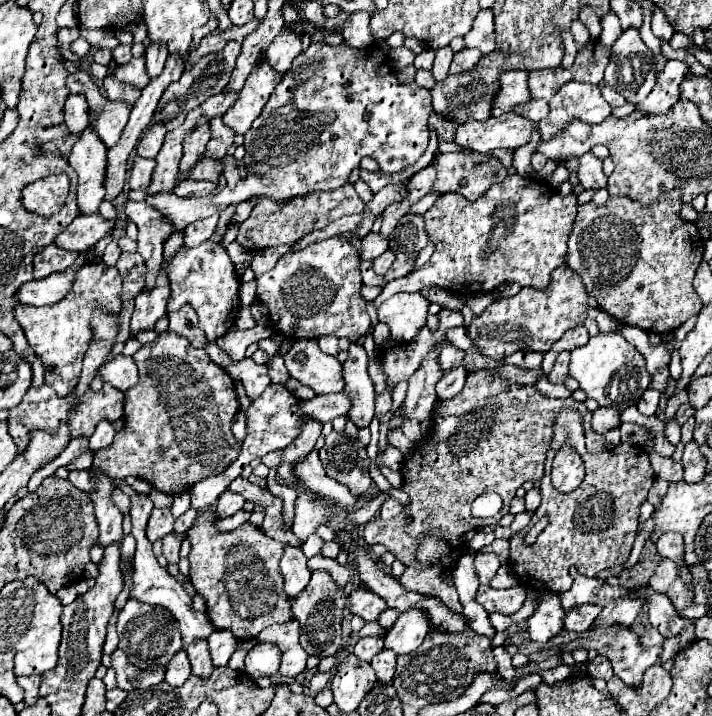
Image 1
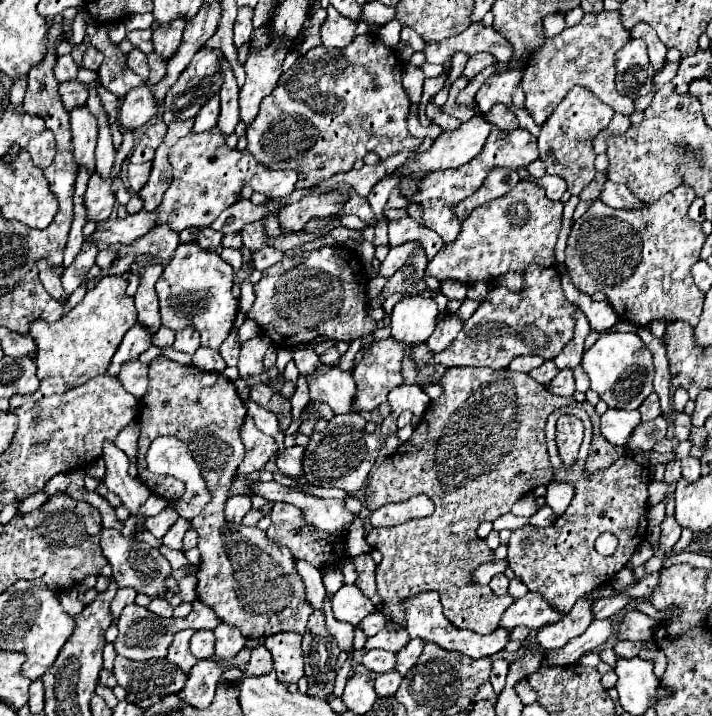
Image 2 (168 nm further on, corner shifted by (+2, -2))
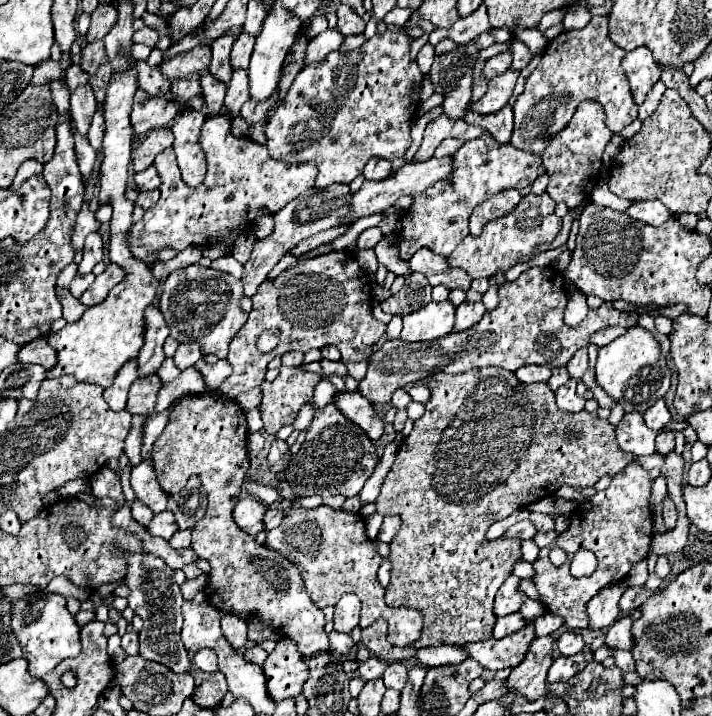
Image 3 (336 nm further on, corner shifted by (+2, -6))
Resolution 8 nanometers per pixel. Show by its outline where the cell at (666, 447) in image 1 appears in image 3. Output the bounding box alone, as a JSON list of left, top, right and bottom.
[656,430,676,454]

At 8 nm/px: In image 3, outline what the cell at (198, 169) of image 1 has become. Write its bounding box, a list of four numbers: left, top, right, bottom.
[128,114,318,264]

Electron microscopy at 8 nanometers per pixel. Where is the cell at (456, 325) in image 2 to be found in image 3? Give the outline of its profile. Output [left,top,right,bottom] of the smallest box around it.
[454,302,486,332]

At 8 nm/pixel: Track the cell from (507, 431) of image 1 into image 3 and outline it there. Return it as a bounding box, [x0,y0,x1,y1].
[362,366,636,662]

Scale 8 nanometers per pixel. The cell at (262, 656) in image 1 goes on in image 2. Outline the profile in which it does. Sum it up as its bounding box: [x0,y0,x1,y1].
[242,646,272,676]

